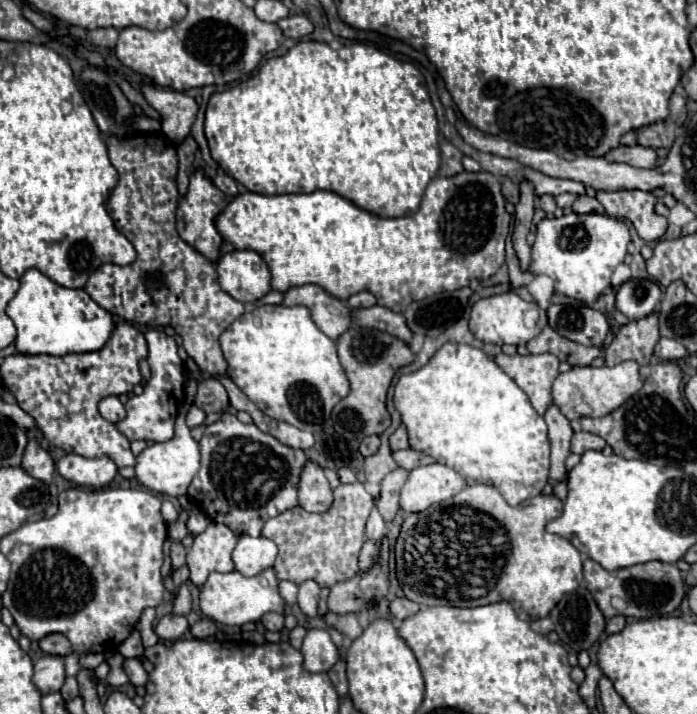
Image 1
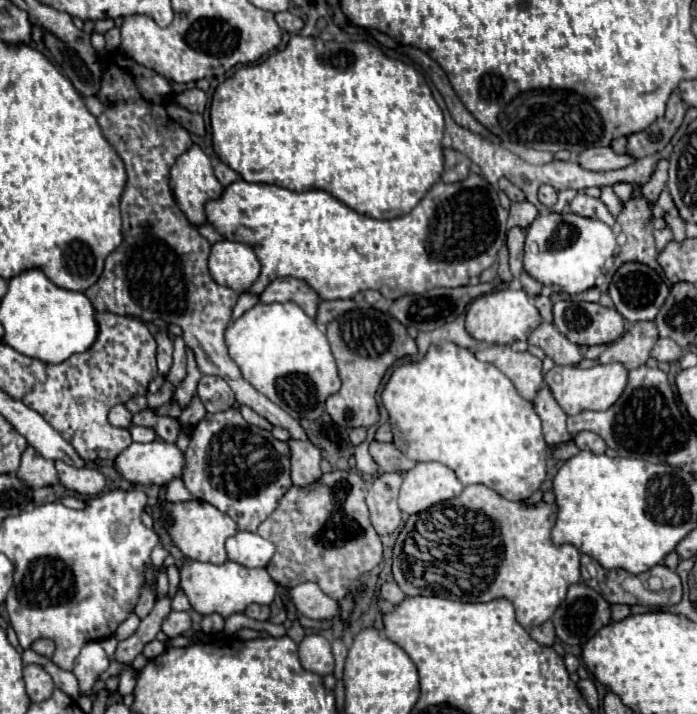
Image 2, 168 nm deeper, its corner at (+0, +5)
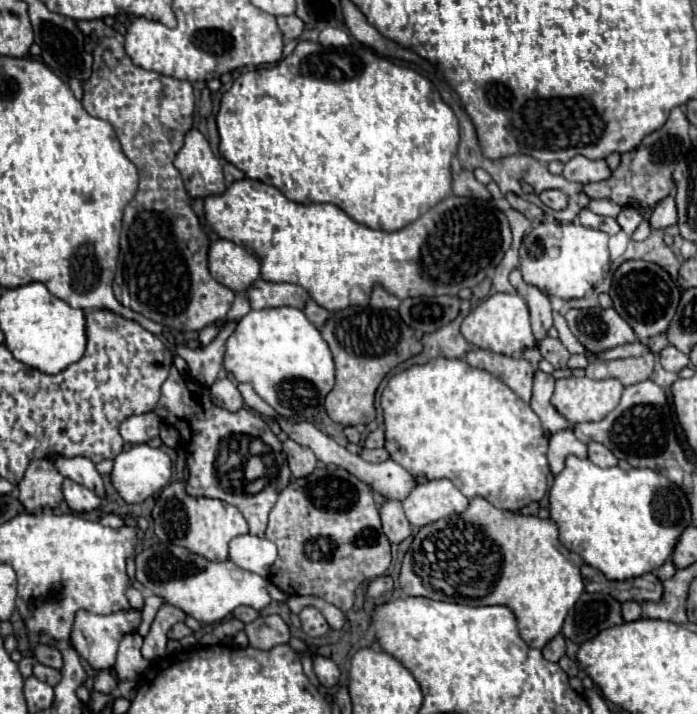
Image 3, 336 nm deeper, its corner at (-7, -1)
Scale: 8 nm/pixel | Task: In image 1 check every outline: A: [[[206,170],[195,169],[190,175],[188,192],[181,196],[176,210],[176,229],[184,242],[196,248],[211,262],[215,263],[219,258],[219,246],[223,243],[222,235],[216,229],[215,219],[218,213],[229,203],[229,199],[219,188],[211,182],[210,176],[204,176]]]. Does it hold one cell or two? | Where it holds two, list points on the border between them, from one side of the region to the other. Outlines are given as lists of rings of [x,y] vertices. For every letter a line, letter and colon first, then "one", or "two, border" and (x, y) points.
A: one

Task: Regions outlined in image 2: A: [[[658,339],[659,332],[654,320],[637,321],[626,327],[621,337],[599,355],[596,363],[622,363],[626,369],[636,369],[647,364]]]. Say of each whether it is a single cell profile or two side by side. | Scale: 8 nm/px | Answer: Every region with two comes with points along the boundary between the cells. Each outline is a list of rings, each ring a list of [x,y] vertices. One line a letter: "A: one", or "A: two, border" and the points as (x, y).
A: one

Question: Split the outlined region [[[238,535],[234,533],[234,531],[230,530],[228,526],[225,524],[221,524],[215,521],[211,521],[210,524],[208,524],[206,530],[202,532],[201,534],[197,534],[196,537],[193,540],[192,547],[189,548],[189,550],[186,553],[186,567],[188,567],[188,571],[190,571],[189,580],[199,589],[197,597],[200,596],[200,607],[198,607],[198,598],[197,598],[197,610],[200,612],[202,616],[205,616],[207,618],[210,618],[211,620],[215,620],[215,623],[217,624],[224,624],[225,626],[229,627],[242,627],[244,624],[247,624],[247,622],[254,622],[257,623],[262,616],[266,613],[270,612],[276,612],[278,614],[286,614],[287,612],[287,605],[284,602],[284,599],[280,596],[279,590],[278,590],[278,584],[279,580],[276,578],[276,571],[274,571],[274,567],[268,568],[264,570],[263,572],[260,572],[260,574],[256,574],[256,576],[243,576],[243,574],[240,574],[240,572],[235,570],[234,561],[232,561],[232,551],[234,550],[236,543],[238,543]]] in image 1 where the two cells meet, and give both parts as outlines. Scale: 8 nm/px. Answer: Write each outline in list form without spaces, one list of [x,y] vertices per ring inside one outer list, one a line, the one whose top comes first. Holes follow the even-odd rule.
[[[211,521],[206,530],[197,534],[192,547],[186,553],[189,580],[197,587],[202,586],[211,572],[235,570],[232,551],[238,543],[238,535],[225,524]]]
[[[274,567],[268,568],[263,572],[260,572],[260,574],[256,574],[256,576],[249,576],[249,577],[243,576],[243,574],[240,574],[240,572],[236,570],[232,570],[232,572],[225,572],[225,573],[211,572],[208,575],[208,579],[206,580],[206,582],[204,582],[204,584],[202,584],[202,586],[199,586],[198,588],[199,590],[198,590],[197,597],[200,596],[200,607],[198,607],[198,598],[197,598],[197,610],[200,612],[202,616],[210,618],[211,620],[215,620],[215,623],[221,625],[224,624],[225,626],[229,626],[229,627],[242,627],[244,624],[247,624],[247,622],[257,623],[260,620],[260,618],[264,616],[264,614],[270,612],[276,612],[278,614],[286,614],[287,605],[284,602],[284,599],[279,594],[278,584],[279,584],[279,580],[278,578],[276,578],[276,571],[274,571]]]

